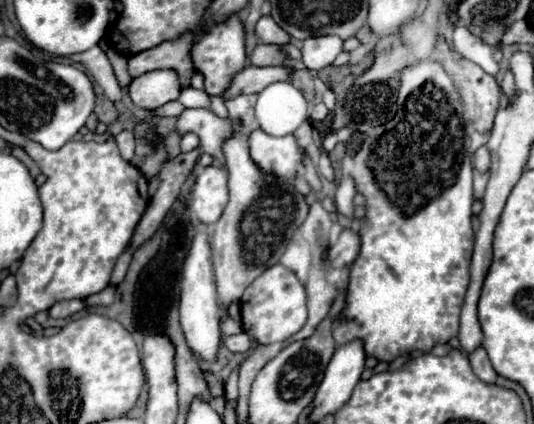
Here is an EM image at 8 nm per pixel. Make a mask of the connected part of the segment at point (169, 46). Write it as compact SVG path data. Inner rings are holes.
M186 33L174 41L166 41L154 49L132 55L128 59L130 77L140 77L142 73L154 69L174 69L180 75L182 87L188 87L194 75L194 65L190 61L190 45L194 43L194 39L194 33Z

